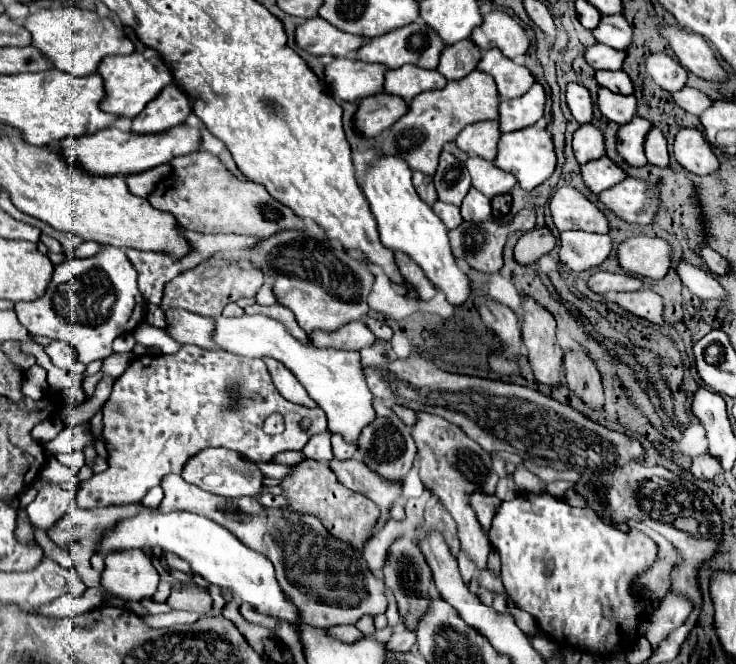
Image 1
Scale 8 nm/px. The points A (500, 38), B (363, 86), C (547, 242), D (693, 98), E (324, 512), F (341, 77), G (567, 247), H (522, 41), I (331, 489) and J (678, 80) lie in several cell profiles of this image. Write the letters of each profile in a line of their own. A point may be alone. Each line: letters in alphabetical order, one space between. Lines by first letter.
A H
B F
C
D
E I
G
J

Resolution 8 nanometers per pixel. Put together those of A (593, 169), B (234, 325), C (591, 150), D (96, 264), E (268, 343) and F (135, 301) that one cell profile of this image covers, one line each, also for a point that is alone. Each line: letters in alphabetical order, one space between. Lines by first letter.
A
B E
C
D F

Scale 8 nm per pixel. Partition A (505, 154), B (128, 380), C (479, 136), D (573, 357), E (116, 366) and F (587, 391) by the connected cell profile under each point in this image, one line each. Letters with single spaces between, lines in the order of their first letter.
A
B
C
D F
E

